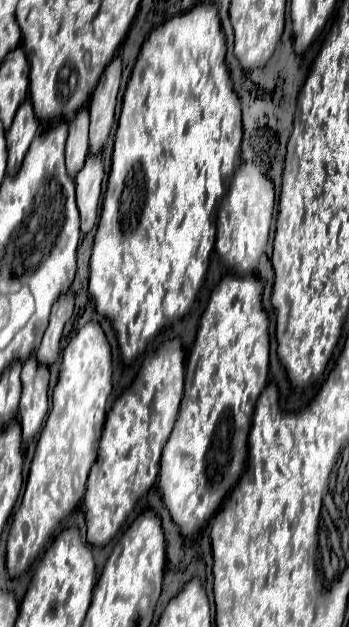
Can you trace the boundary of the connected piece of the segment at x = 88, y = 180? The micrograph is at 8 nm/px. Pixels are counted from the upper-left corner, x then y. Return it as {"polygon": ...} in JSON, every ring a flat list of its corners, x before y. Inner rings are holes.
{"polygon":[[87,156,83,170,75,178,77,184,77,206,81,212,81,232,87,234,97,222,101,184,103,184,103,162,101,156]]}

